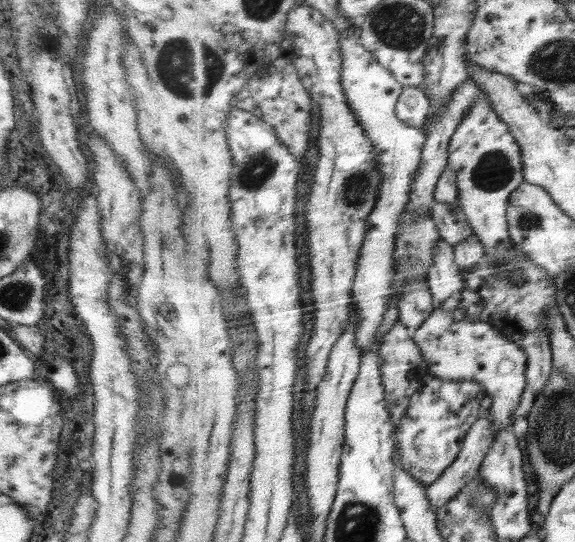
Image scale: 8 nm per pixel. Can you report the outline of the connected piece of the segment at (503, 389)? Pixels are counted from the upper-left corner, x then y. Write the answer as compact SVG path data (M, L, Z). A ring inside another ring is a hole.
M438 310L413 331L413 338L422 348L431 374L452 380L477 380L485 384L489 396L493 399L490 408L494 419L495 434L512 425L516 412L522 404L526 392L529 370L527 352L509 336L503 336L492 324L482 320L462 320L456 322L453 312Z

